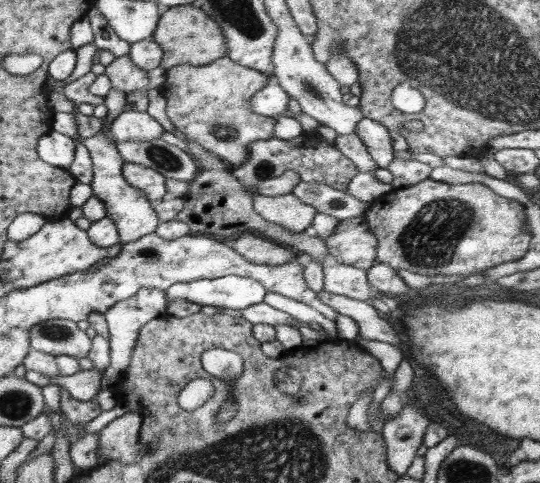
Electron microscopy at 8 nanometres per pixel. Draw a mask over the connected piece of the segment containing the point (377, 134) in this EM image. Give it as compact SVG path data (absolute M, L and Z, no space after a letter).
M363 117L355 131L378 166L387 168L394 158L391 130L379 121Z

